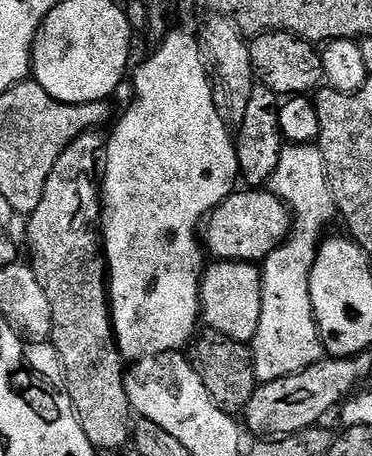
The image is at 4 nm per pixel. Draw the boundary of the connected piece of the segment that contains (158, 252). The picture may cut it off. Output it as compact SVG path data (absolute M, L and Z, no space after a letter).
M172 28L170 32L162 38L159 50L140 67L135 73L135 98L131 101L131 106L123 113L123 118L119 122L114 122L115 130L112 131L111 137L106 138L105 141L105 164L101 169L101 244L103 246L103 255L107 258L107 280L109 282L109 300L111 303L111 326L115 329L115 342L119 344L119 352L123 354L128 362L134 363L140 361L143 357L156 357L159 353L173 353L176 351L183 351L192 344L193 338L196 336L197 330L201 325L201 314L199 311L199 284L203 282L203 271L205 268L205 249L201 244L201 226L204 224L206 218L210 217L212 211L220 205L221 202L229 194L236 192L237 182L240 180L239 164L237 163L237 151L235 150L235 143L233 140L232 130L229 128L226 121L221 119L221 115L217 113L217 107L213 103L213 91L211 90L211 79L207 76L207 67L203 60L203 51L199 48L198 36L193 32L190 33L187 29Z

